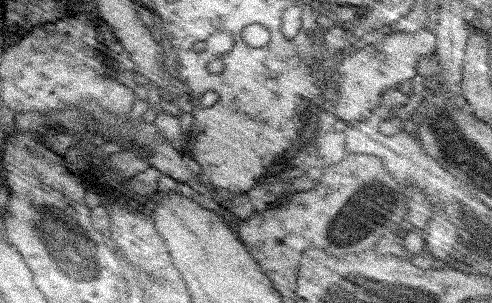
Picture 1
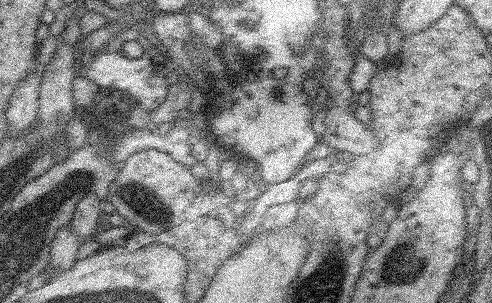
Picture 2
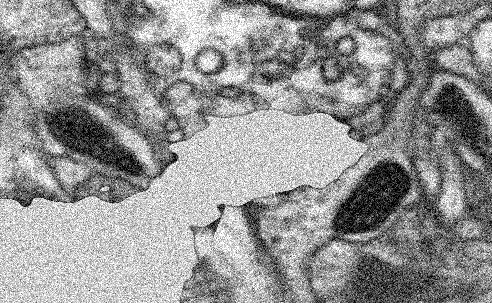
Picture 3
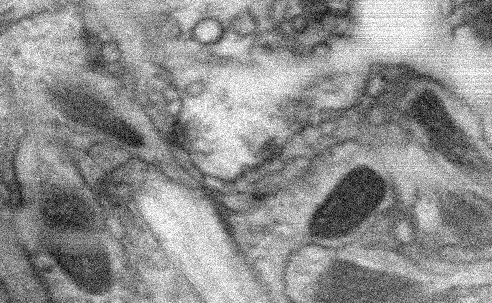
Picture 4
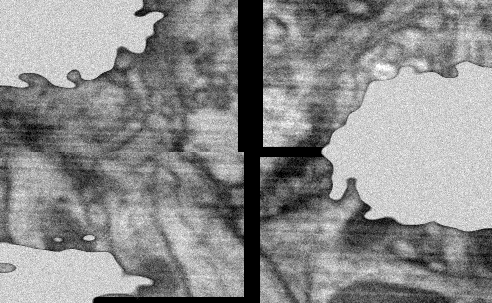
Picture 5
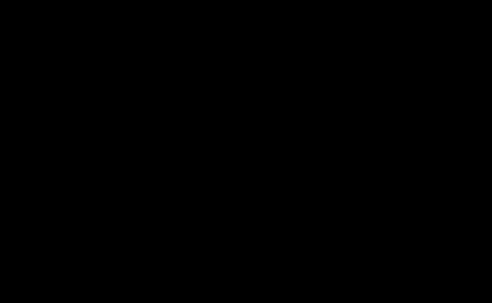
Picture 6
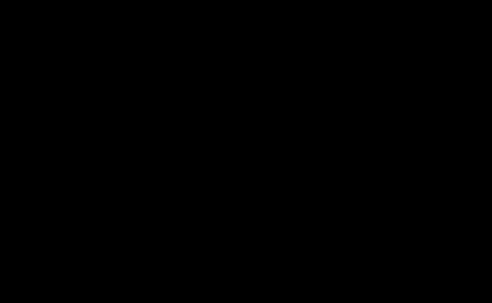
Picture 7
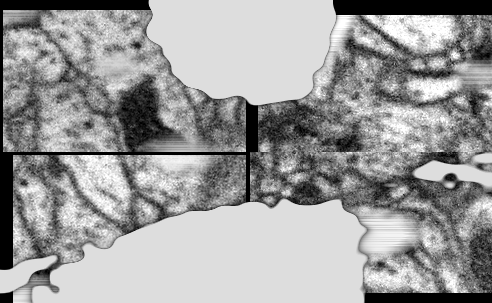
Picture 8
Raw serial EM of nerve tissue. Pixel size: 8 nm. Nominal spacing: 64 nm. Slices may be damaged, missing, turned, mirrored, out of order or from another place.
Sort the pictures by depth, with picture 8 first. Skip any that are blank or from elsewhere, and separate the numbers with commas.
8, 2, 5, 1, 4, 3

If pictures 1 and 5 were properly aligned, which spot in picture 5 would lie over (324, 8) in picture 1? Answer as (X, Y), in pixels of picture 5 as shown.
(340, 3)

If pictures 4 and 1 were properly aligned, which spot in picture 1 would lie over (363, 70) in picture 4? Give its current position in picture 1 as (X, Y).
(376, 82)

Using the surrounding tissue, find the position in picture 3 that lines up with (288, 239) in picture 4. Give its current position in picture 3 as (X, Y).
(313, 233)

